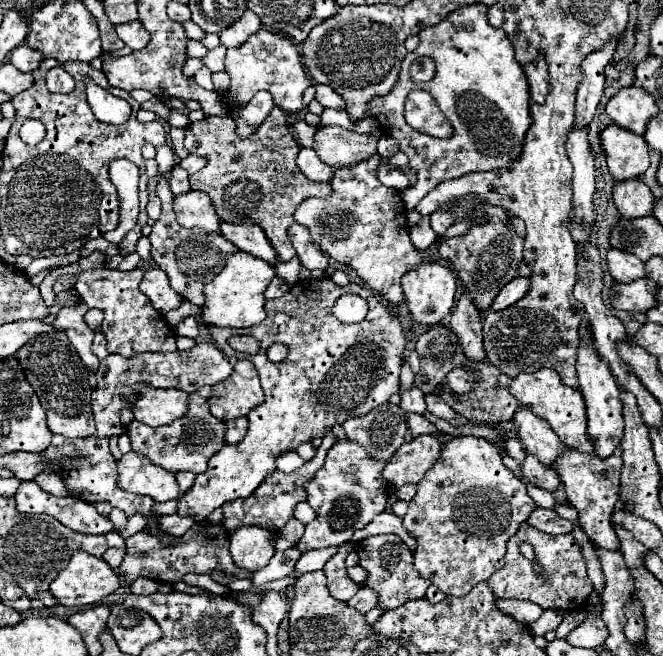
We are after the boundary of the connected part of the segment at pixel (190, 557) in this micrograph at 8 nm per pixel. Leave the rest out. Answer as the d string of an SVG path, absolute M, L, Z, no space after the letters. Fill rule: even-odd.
M222 519L218 523L196 521L184 537L174 539L172 543L164 543L158 537L140 531L126 541L128 551L120 565L120 575L126 581L126 585L132 585L136 577L146 577L160 583L178 583L186 573L214 573L214 571L222 571L240 579L244 577L252 579L252 573L234 565L228 547L230 547L230 539L226 527L222 525Z

